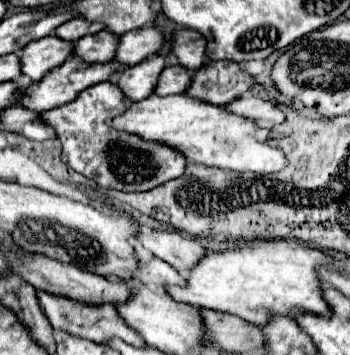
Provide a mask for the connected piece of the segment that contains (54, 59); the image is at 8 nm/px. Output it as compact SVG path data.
M56 35L32 41L28 43L28 47L24 47L22 57L20 57L24 59L22 73L28 75L32 81L40 81L52 69L60 67L70 55L74 55L74 43L64 41Z

